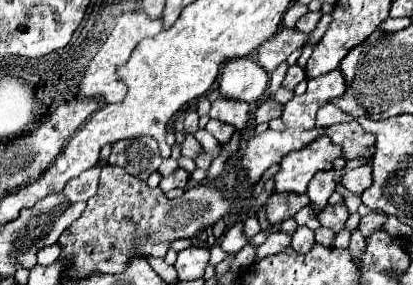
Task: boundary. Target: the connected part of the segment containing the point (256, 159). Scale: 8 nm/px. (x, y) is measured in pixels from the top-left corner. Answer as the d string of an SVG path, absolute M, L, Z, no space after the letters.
M268 128L266 132L256 134L248 140L240 166L246 170L252 182L258 182L264 170L268 170L272 164L278 164L288 152L306 148L306 144L318 136L322 136L322 128L288 128L284 132Z

